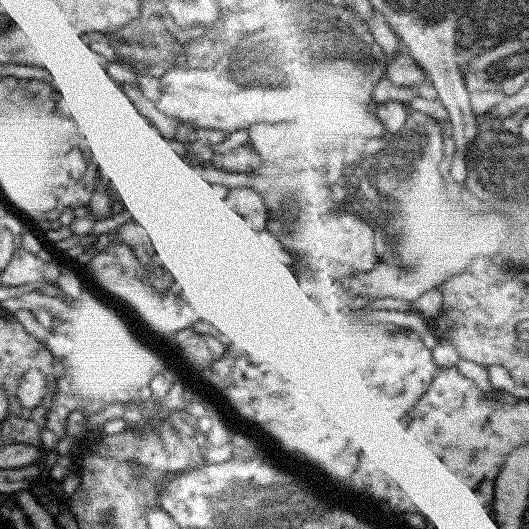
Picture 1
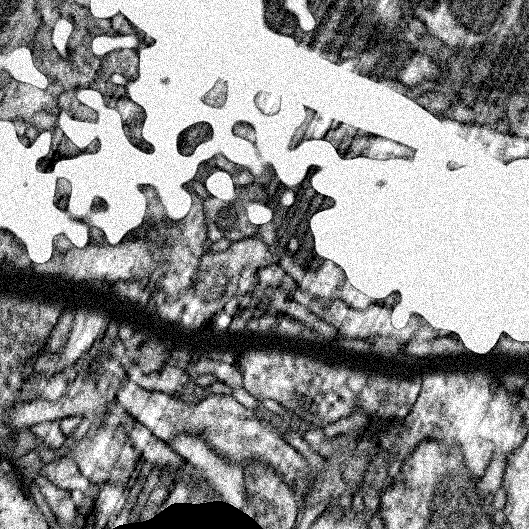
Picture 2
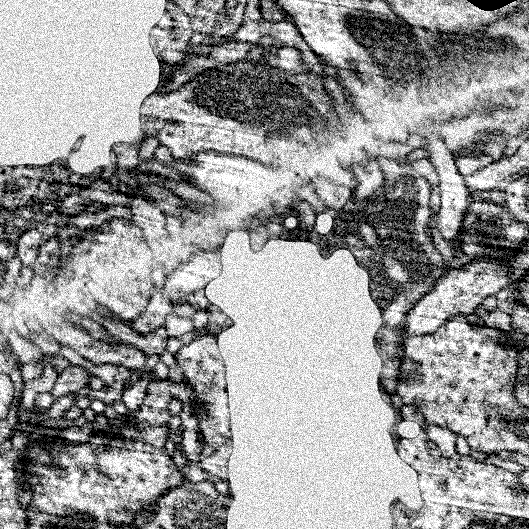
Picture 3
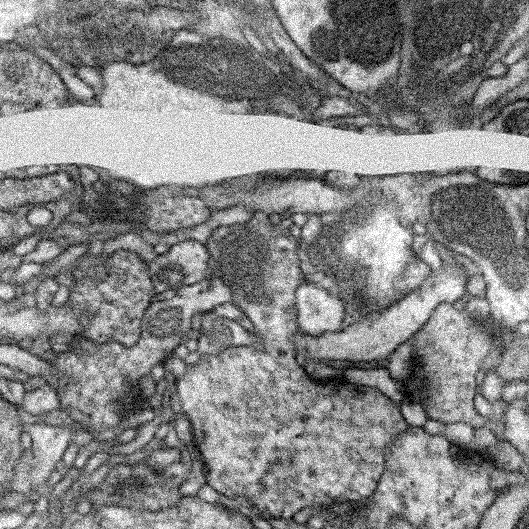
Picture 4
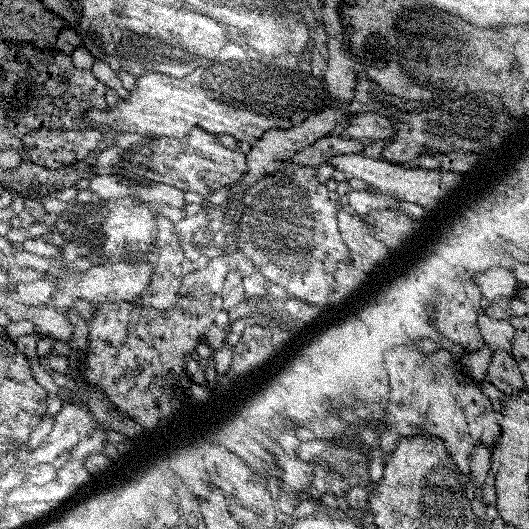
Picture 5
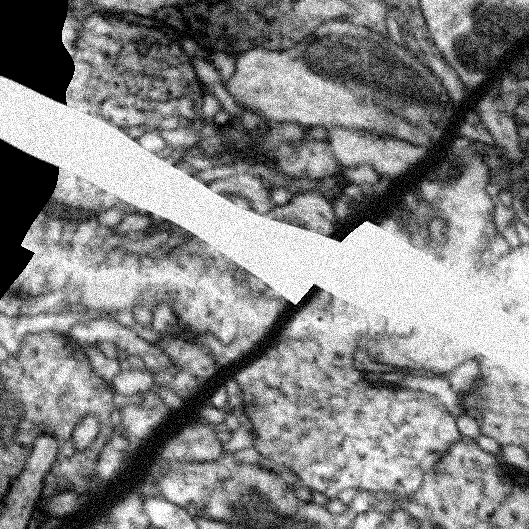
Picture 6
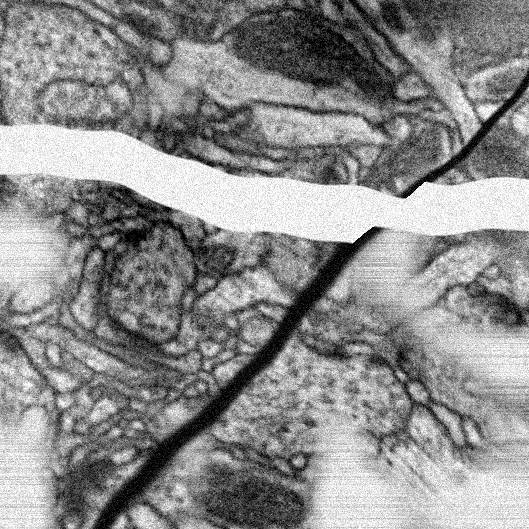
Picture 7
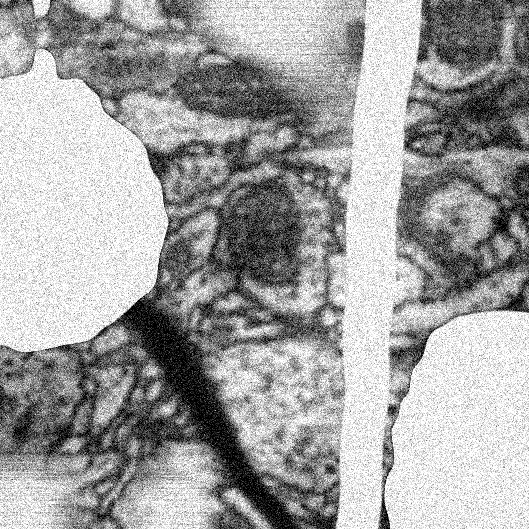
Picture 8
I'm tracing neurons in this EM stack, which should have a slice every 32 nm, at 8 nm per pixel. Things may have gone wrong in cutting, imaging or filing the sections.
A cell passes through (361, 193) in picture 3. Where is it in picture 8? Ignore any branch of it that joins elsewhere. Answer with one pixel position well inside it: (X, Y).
(432, 144)

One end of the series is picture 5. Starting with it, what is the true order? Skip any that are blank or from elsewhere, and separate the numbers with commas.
5, 2, 8, 4, 6, 1, 7, 3

